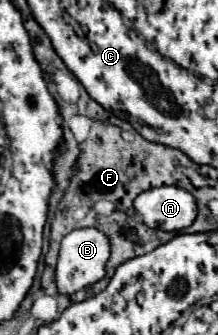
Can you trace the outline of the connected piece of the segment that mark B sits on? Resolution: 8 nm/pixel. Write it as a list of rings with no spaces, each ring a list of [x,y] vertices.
[[[80,228],[72,230],[64,236],[60,246],[60,258],[56,264],[56,284],[62,294],[74,294],[98,280],[106,274],[106,262],[110,258],[110,238],[102,234],[98,228]]]

